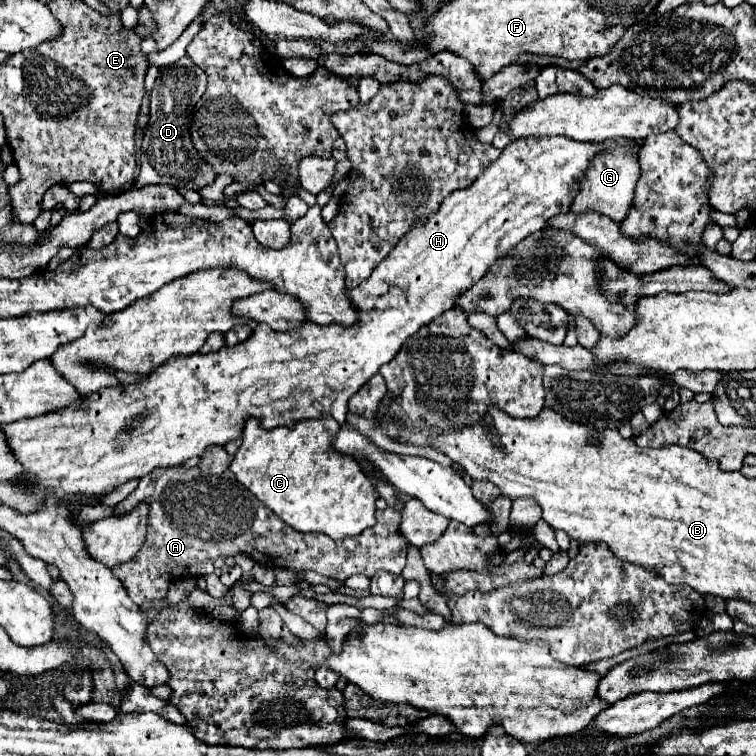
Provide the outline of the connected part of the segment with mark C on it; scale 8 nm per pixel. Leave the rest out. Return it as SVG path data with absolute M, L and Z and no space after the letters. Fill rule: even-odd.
M326 414L320 420L300 420L292 428L280 426L272 430L264 430L258 420L246 420L242 446L234 454L230 470L234 472L236 480L244 484L262 504L266 504L278 518L282 518L288 526L300 532L324 532L332 540L344 540L348 536L358 536L366 528L374 526L374 512L376 512L376 486L374 482L362 472L360 464L346 454L334 450L334 438L338 432L338 422Z

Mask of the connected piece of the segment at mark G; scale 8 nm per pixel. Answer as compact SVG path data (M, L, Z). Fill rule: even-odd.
M632 146L622 148L622 150L606 150L596 154L590 164L586 174L578 176L576 180L580 182L578 194L572 198L572 210L574 212L586 212L594 210L604 216L610 216L616 222L622 222L630 210L630 200L634 198L634 188L640 176L640 166L638 166L638 154Z

